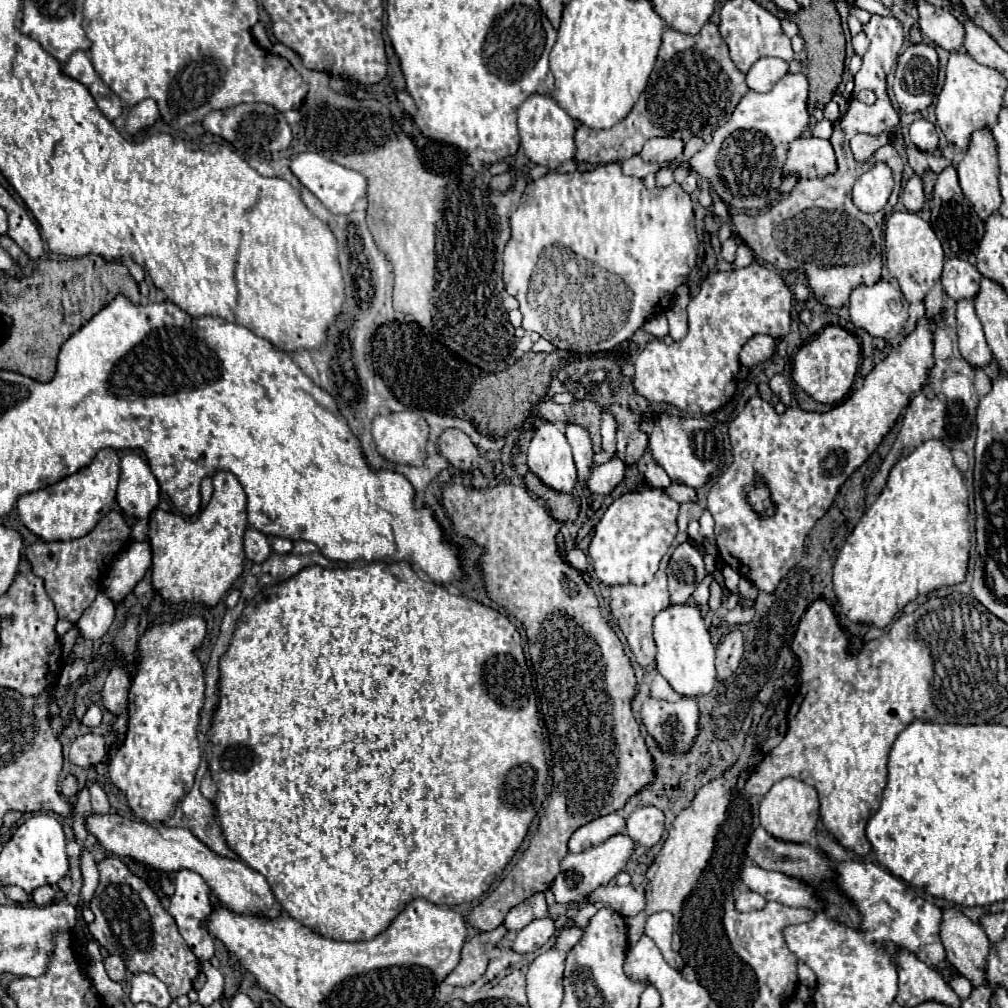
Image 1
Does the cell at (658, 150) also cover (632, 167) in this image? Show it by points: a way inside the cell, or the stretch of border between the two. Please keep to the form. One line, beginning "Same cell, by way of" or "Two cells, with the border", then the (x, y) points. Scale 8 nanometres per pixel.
Two cells, with the border (640, 155), (643, 160), (653, 164), (658, 162), (670, 161), (673, 159), (680, 160)

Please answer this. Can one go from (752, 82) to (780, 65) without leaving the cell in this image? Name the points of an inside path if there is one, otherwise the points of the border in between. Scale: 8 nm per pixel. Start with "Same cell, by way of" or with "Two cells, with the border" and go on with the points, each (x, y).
Same cell, by way of (767, 76)

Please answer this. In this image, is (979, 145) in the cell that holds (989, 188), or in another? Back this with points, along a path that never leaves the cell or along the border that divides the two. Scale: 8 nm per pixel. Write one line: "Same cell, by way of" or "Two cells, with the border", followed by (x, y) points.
Same cell, by way of (981, 185), (987, 168)

